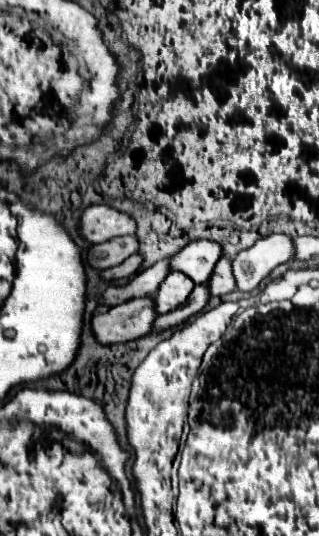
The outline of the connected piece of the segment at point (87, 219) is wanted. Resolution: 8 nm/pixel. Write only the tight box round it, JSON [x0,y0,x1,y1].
[78,206,136,244]

